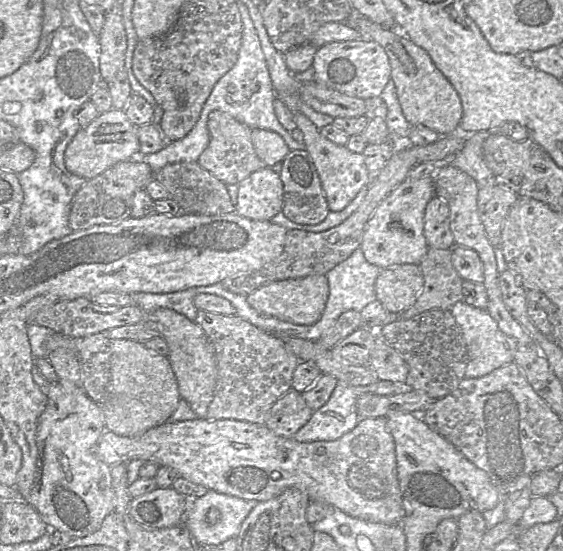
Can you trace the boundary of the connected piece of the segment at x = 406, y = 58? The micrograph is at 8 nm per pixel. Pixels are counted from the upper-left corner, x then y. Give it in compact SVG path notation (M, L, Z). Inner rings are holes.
M365 17L354 18L352 24L363 38L377 42L385 50L398 101L409 124L425 126L440 136L458 132L463 115L461 99L453 85L437 69L429 54L398 30L380 26Z

